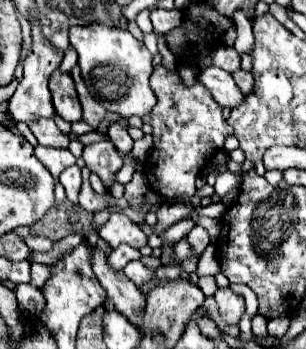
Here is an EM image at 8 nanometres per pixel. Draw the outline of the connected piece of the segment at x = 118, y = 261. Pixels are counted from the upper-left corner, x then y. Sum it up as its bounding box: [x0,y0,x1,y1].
[108,244,140,270]

